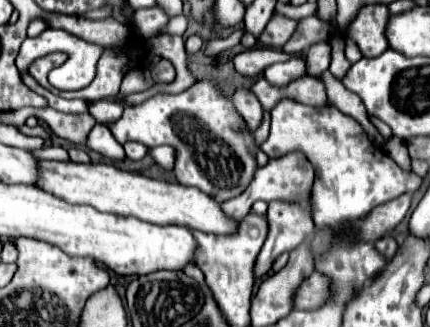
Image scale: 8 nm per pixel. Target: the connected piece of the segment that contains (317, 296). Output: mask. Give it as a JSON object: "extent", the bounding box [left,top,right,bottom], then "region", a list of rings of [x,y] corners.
{"extent":[293,273,327,309],"region":[[[311,273],[295,291],[293,309],[315,309],[323,297],[327,297],[327,293],[323,293],[323,277],[319,277],[319,273]]]}

